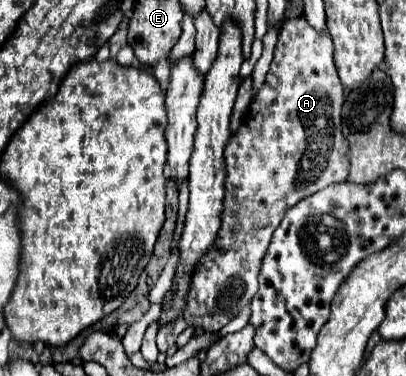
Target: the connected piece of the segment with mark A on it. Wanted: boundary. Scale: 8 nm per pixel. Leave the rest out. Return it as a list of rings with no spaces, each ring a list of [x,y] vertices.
[[[303,17],[285,21],[267,79],[243,125],[225,147],[227,193],[219,237],[211,255],[207,253],[195,269],[195,281],[191,281],[191,293],[187,295],[187,317],[159,328],[157,347],[161,353],[175,345],[177,335],[187,325],[219,331],[249,305],[257,293],[263,253],[285,211],[315,191],[347,179],[349,143],[341,131],[343,101],[329,33],[315,33]]]

